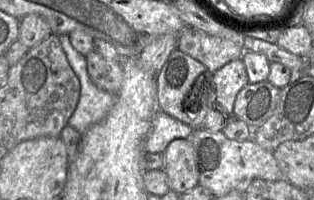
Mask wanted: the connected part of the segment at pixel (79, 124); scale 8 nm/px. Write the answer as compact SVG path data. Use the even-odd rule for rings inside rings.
M68 34L58 35L67 60L80 83L80 94L68 124L83 134L89 127L100 122L116 101L116 96L96 87L87 72L85 56L72 46Z

